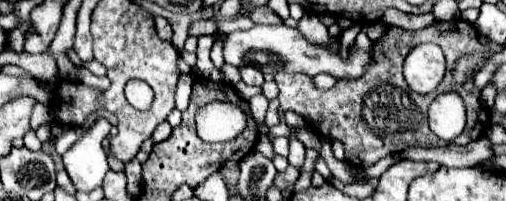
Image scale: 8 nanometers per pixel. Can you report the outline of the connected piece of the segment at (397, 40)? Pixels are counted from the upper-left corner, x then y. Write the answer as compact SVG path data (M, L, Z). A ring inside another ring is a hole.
M440 22L430 24L424 30L416 30L416 32L408 32L408 30L402 30L398 26L390 26L388 34L382 40L372 44L372 58L366 64L362 78L340 80L330 90L318 90L314 86L314 80L308 74L278 72L278 74L274 74L274 80L280 88L278 102L280 102L280 108L300 114L306 120L306 124L312 126L312 130L318 132L322 138L326 138L330 142L340 140L346 148L346 154L348 154L346 160L356 168L366 168L388 154L402 152L408 146L436 148L436 146L446 144L428 128L426 110L438 94L454 90L452 76L450 76L454 62L462 54L472 54L476 50L482 50L482 44L478 40L476 28L468 22L466 22L466 32L460 32L454 28L444 28ZM422 42L434 42L446 54L444 80L438 84L438 88L434 92L424 94L424 96L410 92L408 84L402 76L402 64L404 64L406 54ZM416 108L422 112L420 124L414 124L410 118L412 110L416 110ZM418 126L422 126L422 130ZM382 134L384 134L384 142L382 142Z

